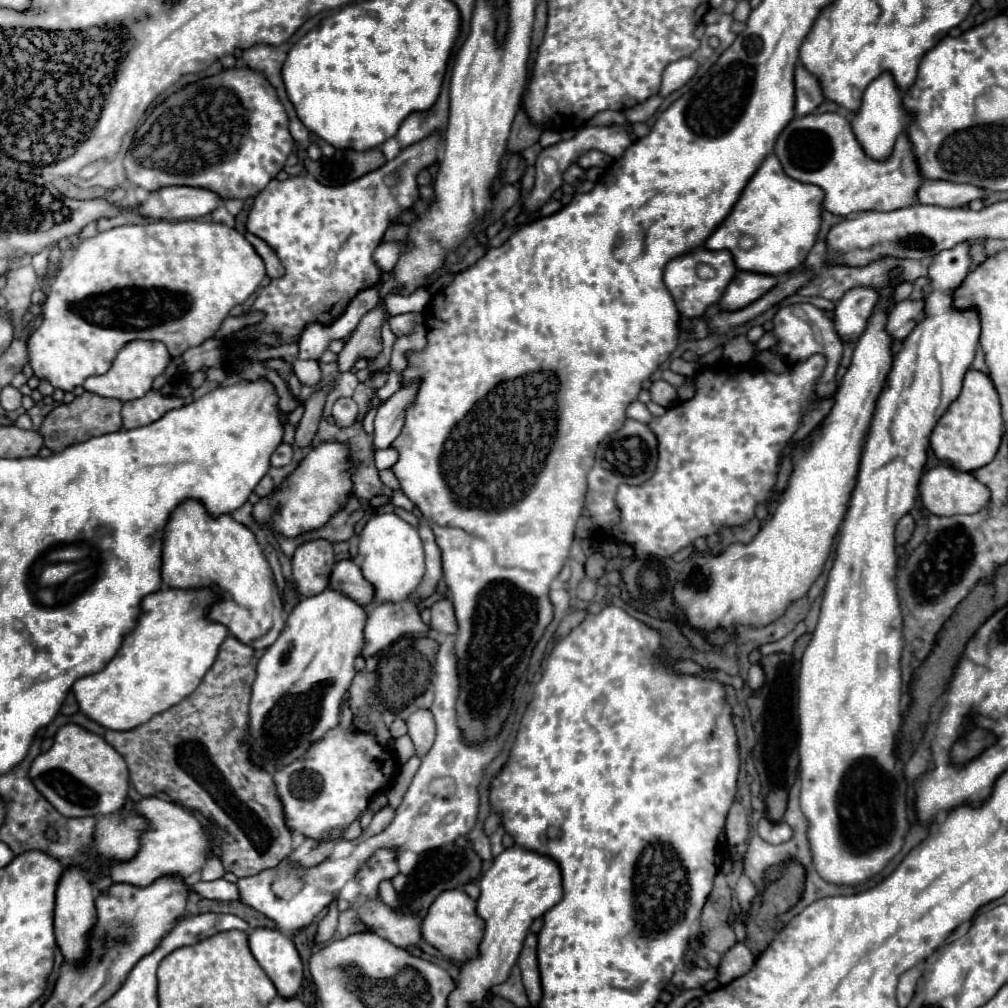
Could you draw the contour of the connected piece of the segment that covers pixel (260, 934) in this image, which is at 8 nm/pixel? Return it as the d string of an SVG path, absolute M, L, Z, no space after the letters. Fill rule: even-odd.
M253 928L247 940L255 960L267 972L277 992L285 998L301 994L303 964L293 940L271 928Z

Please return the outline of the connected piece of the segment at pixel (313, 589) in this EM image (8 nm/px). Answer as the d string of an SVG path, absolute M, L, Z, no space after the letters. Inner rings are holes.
M327 540L303 542L293 558L293 578L301 596L317 596L329 586L329 574L335 566L333 548Z

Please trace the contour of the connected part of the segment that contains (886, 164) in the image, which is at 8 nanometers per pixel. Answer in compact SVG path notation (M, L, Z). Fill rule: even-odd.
M839 112L807 114L793 118L775 142L773 154L779 158L783 172L805 184L815 184L825 192L823 210L849 216L863 210L897 210L915 202L915 192L921 184L921 176L915 164L915 154L907 140L907 134L899 134L893 152L887 160L875 160L865 154L859 144L851 122Z

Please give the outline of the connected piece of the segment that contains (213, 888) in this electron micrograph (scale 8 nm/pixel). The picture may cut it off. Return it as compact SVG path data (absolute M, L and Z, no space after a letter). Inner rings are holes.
M219 878L219 880L213 880L213 882L201 882L201 880L195 880L191 886L189 886L191 892L197 892L201 898L209 898L209 900L237 900L239 898L239 892L237 892L237 886Z

